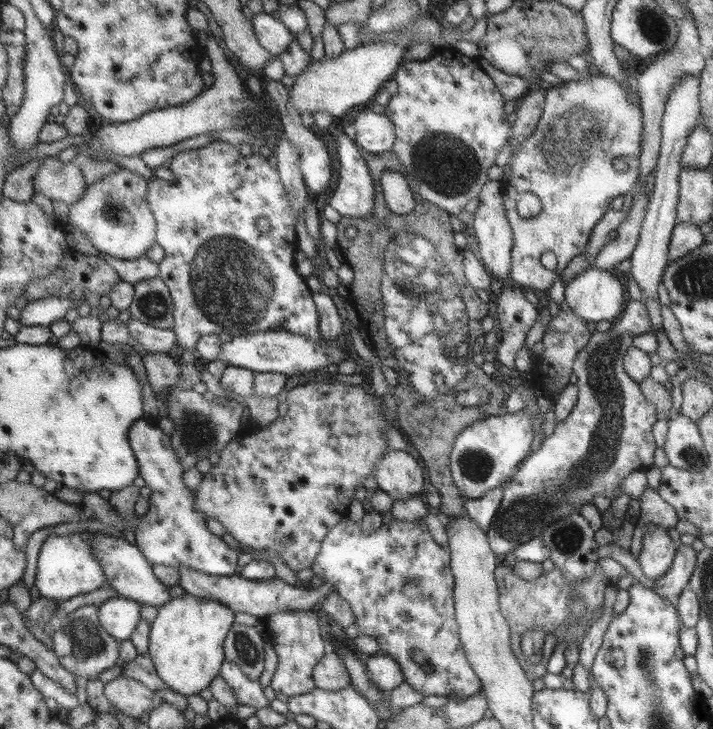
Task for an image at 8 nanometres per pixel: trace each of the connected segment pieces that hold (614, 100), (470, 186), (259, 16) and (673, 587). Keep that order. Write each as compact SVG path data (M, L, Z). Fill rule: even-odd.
M593 71L586 73L585 79L582 81L566 81L562 86L548 87L546 90L545 98L545 108L543 110L540 120L537 122L538 126L534 129L534 134L526 139L526 142L522 143L522 146L514 152L512 159L510 160L510 166L513 170L511 178L503 179L504 187L504 204L506 209L506 214L511 224L513 230L513 241L514 246L512 247L511 254L511 267L509 270L509 277L516 282L516 284L521 284L526 288L533 290L549 290L549 288L554 284L554 281L559 278L559 274L568 266L568 263L579 254L585 252L588 241L590 240L593 226L600 220L600 217L611 208L611 202L617 196L624 195L632 190L635 185L636 180L639 178L639 158L641 153L641 132L642 132L642 113L640 109L640 101L638 101L638 95L636 95L635 90L631 89L629 86L623 86L619 84L617 80L613 80L609 76L602 74L599 71ZM615 158L622 158L628 163L627 171L616 171L614 165L612 165L612 160ZM524 192L532 192L538 198L540 198L542 203L541 213L537 216L531 218L522 218L518 211L516 210L516 202L518 202L519 196ZM552 251L557 256L557 267L556 269L547 269L540 263L540 256L544 252Z
M450 46L436 49L435 53L429 59L402 62L398 70L393 74L393 77L399 84L398 94L392 96L388 106L385 107L385 114L396 129L396 140L393 151L399 158L399 161L406 166L414 175L415 180L418 181L418 192L425 200L428 201L434 209L442 208L442 210L446 210L451 216L457 216L457 214L460 214L460 212L464 210L464 206L466 206L470 200L477 198L479 190L488 182L488 169L495 164L496 156L502 152L502 149L508 144L511 138L512 126L506 119L507 114L505 112L504 96L502 96L501 92L497 89L493 78L487 76L484 70L479 68L477 59L466 57L457 49Z
M254 13L251 23L260 46L272 55L286 52L290 41L296 37L295 33L288 30L280 19L274 18L272 13Z
M681 544L666 574L656 580L654 590L665 600L675 603L679 594L688 587L696 565L696 550L690 545Z

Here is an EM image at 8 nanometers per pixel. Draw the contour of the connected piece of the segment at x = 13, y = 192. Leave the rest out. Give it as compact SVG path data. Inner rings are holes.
M45 157L32 159L10 170L5 176L3 196L18 202L32 201L32 196L37 193L34 177L44 160Z

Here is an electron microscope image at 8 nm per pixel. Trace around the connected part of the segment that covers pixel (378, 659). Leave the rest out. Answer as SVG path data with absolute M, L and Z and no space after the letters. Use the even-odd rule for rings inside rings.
M374 654L365 657L370 680L383 691L396 688L405 681L399 662L387 654Z

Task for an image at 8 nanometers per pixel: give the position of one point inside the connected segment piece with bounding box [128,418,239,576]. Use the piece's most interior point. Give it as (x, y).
(173, 531)

